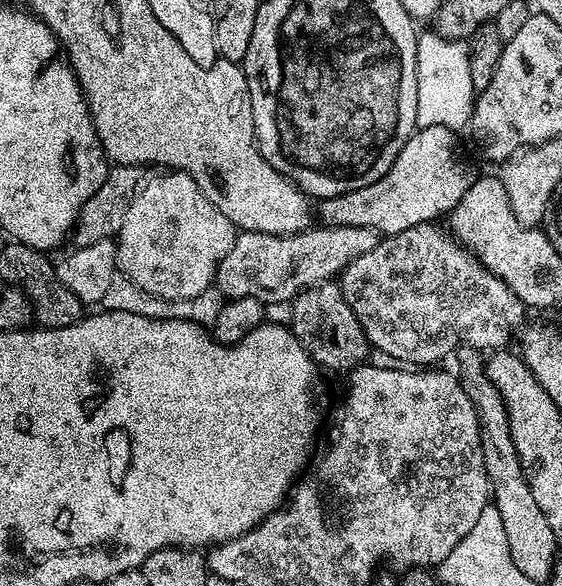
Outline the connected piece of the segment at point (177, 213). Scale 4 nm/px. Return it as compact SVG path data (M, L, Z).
M159 172L156 178L150 178L151 177L148 177L146 181L140 185L139 189L136 190L135 198L128 204L126 212L123 213L123 223L121 224L117 241L115 242L115 260L121 274L129 279L138 289L146 293L151 293L157 298L170 300L172 303L183 301L186 298L195 297L213 286L215 273L221 264L221 260L229 252L229 248L233 248L237 237L237 227L203 195L201 188L187 174L182 172Z

